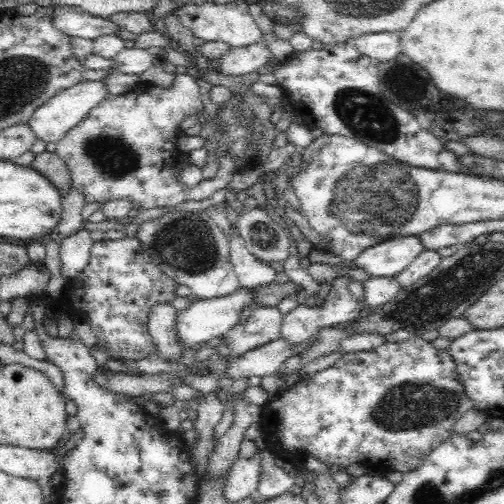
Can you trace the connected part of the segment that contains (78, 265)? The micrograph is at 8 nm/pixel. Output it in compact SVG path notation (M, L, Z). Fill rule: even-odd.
M78 230L59 240L60 261L62 261L61 272L65 279L79 275L90 260L92 250L92 238L90 231Z

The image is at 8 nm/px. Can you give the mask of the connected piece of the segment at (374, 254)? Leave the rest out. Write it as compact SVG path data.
M417 236L391 238L366 248L354 261L354 269L362 269L371 277L395 277L422 252L424 245Z

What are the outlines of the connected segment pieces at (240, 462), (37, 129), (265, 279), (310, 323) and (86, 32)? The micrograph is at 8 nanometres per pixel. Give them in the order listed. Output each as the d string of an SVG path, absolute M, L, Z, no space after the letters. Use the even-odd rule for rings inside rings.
M260 452L250 458L238 457L229 470L224 495L230 502L238 502L250 497L257 490L260 480L260 462L263 455Z
M102 79L80 81L40 105L40 108L35 110L28 122L30 129L34 132L36 139L40 139L47 144L56 144L72 128L75 128L96 104L100 104L100 101L104 100L104 96L108 96L108 89L106 89L106 83Z
M231 226L229 238L229 256L232 267L236 271L240 287L254 289L260 285L267 285L275 280L276 270L273 266L265 265L256 259L245 245L238 228Z
M347 276L334 278L330 282L332 284L330 292L320 306L309 307L304 304L298 304L295 309L284 314L282 326L280 326L280 337L288 339L292 345L297 345L314 338L321 328L354 322L354 320L358 320L359 317L363 316L367 312L367 308L364 303L356 301L352 293L350 293L348 289L349 281L350 279Z
M56 6L56 10L51 10L51 16L54 27L69 37L96 40L100 36L116 35L119 29L110 19L92 16L74 6Z

